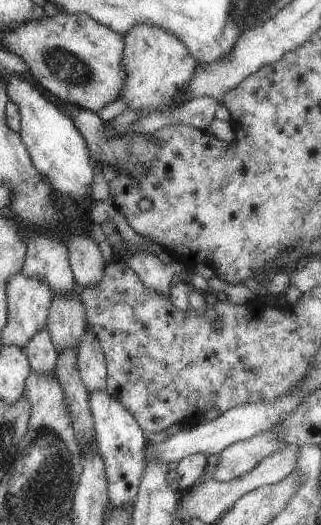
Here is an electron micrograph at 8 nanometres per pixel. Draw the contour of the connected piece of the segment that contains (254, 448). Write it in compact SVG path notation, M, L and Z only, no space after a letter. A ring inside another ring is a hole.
M261 432L243 441L231 443L217 454L213 481L227 483L238 476L251 471L261 459L271 455L277 449L283 449L288 443L281 443L275 433Z

